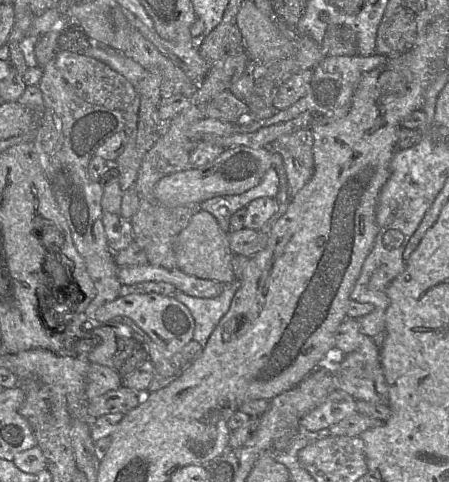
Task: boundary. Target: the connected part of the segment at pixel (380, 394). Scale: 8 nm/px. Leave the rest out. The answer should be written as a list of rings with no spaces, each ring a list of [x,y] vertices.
[[[363,337],[359,347],[343,357],[335,373],[335,389],[343,390],[356,400],[389,405],[388,384],[380,362],[379,348],[372,337]]]

